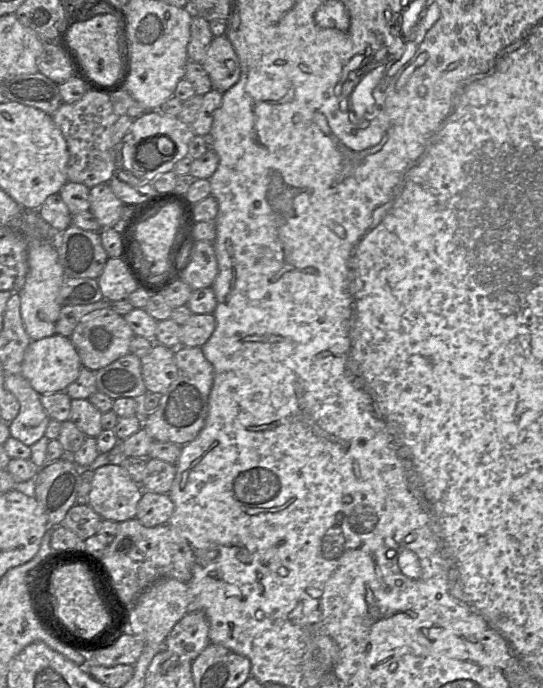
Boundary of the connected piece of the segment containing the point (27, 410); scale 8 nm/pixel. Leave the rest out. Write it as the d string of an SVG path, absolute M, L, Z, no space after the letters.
M5 374L4 387L19 402L18 415L7 423L10 436L30 447L45 435L51 418L41 403L41 396L21 374Z

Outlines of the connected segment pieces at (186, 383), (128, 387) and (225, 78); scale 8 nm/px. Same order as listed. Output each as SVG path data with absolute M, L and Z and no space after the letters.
M179 346L174 350L174 357L176 363L176 378L161 395L156 409L150 414L145 414L142 419L143 427L146 428L153 440L175 443L182 446L192 441L204 426L208 412L209 395L214 380L214 369L212 364L204 356L201 347Z
M131 353L95 371L95 378L98 391L112 400L126 397L141 399L147 392L140 358Z
M226 35L214 36L202 61L212 83L221 93L229 90L240 78L240 61Z

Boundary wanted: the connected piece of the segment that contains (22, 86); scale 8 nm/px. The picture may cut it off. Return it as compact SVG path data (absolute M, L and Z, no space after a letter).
M39 71L19 75L1 83L1 92L7 102L31 106L52 115L62 104L59 84Z

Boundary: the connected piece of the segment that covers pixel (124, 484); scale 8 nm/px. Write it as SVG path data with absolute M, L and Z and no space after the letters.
M122 465L97 468L91 480L88 505L104 520L117 523L136 518L143 491Z

